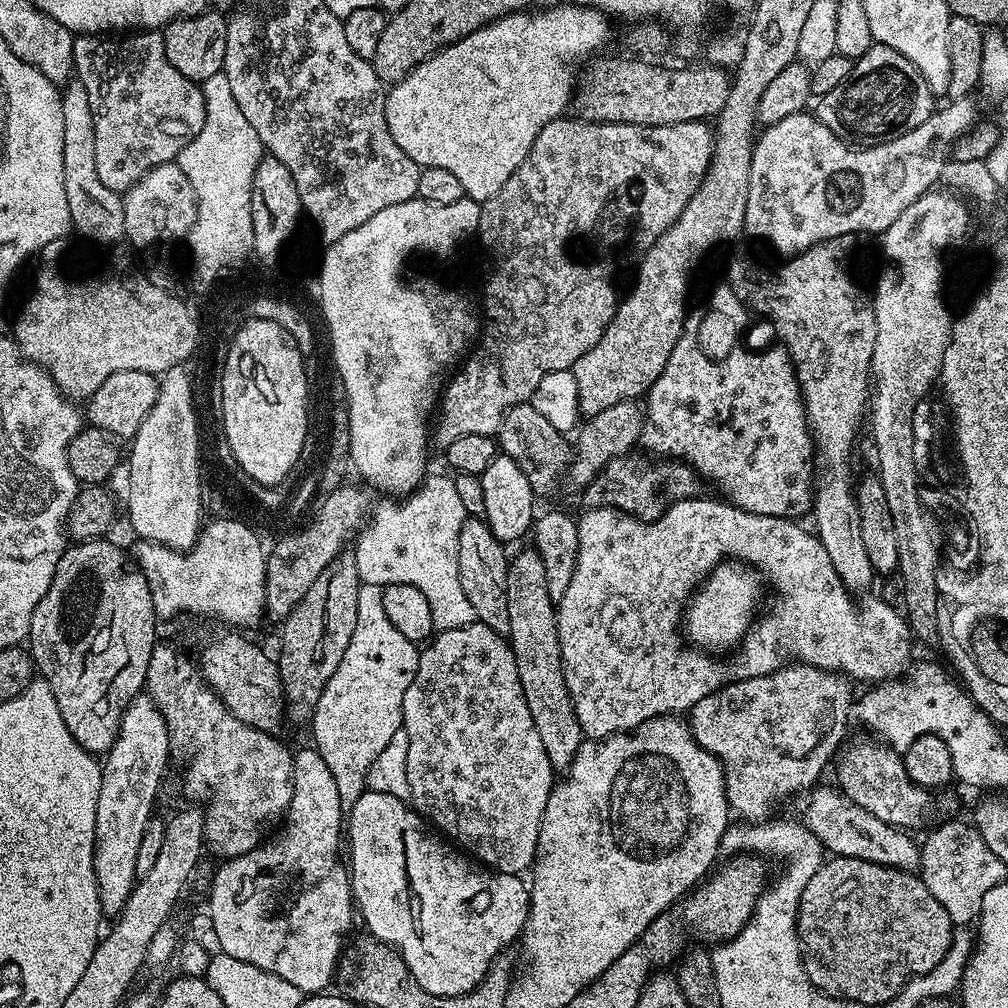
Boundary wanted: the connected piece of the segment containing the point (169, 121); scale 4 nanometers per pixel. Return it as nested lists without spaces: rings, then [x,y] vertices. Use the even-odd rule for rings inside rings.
[[[136,30],[131,34],[80,34],[72,42],[75,79],[86,88],[94,120],[94,151],[98,177],[110,190],[123,194],[148,171],[170,163],[202,130],[206,118],[201,85],[182,78],[166,59],[164,37],[156,30]]]

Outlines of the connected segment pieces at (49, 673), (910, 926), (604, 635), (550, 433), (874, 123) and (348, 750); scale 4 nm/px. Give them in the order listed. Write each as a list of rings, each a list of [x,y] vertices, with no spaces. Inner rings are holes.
[[[108,538],[88,540],[65,547],[64,553],[58,558],[58,566],[54,570],[50,590],[46,590],[42,602],[38,602],[38,610],[34,610],[34,618],[30,618],[30,630],[26,641],[37,673],[50,686],[50,690],[54,694],[54,702],[58,702],[58,710],[62,713],[62,722],[66,722],[66,730],[70,730],[70,734],[74,736],[74,742],[78,742],[78,746],[82,746],[87,752],[93,754],[107,754],[110,746],[114,746],[114,738],[118,738],[118,730],[124,712],[128,709],[128,703],[136,696],[141,695],[142,689],[145,687],[150,666],[150,654],[158,643],[158,637],[156,637],[158,617],[154,610],[150,586],[135,563],[129,557],[127,560],[123,550],[118,545],[111,544],[109,540]]]
[[[837,855],[825,859],[822,867],[814,874],[814,878],[810,878],[810,882],[806,884],[806,890],[802,892],[800,899],[800,914],[796,919],[796,933],[800,936],[800,950],[804,957],[804,969],[810,978],[810,982],[819,992],[825,992],[835,1000],[853,1000],[854,1002],[862,1002],[865,1006],[872,1006],[872,1004],[882,1006],[894,999],[902,990],[904,974],[910,972],[910,968],[912,968],[910,960],[914,960],[914,964],[916,964],[918,950],[930,948],[930,950],[936,952],[936,958],[938,958],[938,954],[945,952],[945,948],[949,948],[954,943],[952,931],[954,931],[954,925],[950,914],[946,914],[942,902],[938,902],[938,898],[934,898],[934,894],[930,894],[930,890],[924,885],[924,881],[919,875],[903,872],[890,866],[882,866],[878,862],[866,862],[862,858]]]
[[[715,498],[716,500],[700,499],[683,500],[674,506],[670,506],[666,510],[666,514],[662,514],[659,520],[640,520],[636,516],[628,515],[627,512],[621,512],[619,508],[609,508],[607,506],[589,507],[587,509],[589,512],[584,517],[579,517],[577,523],[576,565],[574,566],[570,584],[566,587],[566,592],[562,594],[556,604],[556,625],[558,626],[558,642],[562,650],[562,666],[566,674],[566,690],[570,690],[570,698],[574,702],[574,714],[578,714],[578,726],[582,726],[587,739],[602,741],[607,736],[615,736],[617,732],[634,732],[646,722],[650,722],[659,716],[691,713],[692,708],[698,702],[702,702],[702,698],[713,696],[725,684],[730,684],[734,680],[749,680],[755,676],[765,676],[767,672],[775,672],[777,668],[785,663],[784,647],[792,648],[793,654],[796,655],[793,657],[801,664],[813,664],[815,668],[823,668],[825,672],[838,672],[856,682],[859,682],[859,680],[872,680],[870,682],[890,681],[899,677],[901,675],[899,672],[904,667],[903,672],[909,667],[912,635],[907,619],[897,609],[896,613],[884,600],[864,600],[861,602],[860,608],[856,608],[855,602],[852,601],[855,600],[853,593],[849,592],[847,586],[842,582],[842,578],[838,578],[838,570],[834,570],[834,562],[830,562],[830,554],[826,554],[826,546],[822,546],[820,537],[816,535],[815,531],[808,529],[807,532],[800,525],[803,523],[786,516],[750,514],[746,510],[736,508],[720,498]],[[728,561],[751,566],[767,583],[769,580],[772,583],[773,590],[776,591],[776,601],[773,602],[768,616],[762,617],[763,615],[761,615],[758,622],[753,623],[752,627],[748,629],[748,634],[742,641],[742,647],[735,654],[732,654],[737,654],[737,656],[729,655],[727,664],[724,658],[717,658],[707,651],[695,646],[689,646],[682,635],[682,621],[696,589],[708,579],[710,573],[720,564]]]
[[[532,403],[519,404],[510,409],[502,418],[498,433],[498,448],[505,456],[518,462],[518,470],[526,474],[533,493],[537,497],[548,496],[556,488],[556,475],[565,471],[570,460],[570,444],[566,441],[565,433],[554,430]]]
[[[873,43],[866,54],[855,57],[850,78],[815,101],[814,115],[839,140],[847,140],[853,146],[872,148],[922,126],[934,111],[932,100],[934,93],[926,78],[918,74],[914,62],[902,58],[902,54],[890,50],[890,46]]]
[[[361,583],[358,590],[358,622],[350,638],[350,646],[346,646],[346,654],[342,654],[338,670],[334,670],[330,682],[326,682],[326,690],[322,690],[322,698],[318,698],[318,706],[310,721],[313,740],[311,743],[316,752],[322,754],[326,766],[330,766],[330,774],[334,774],[334,782],[338,785],[338,798],[345,814],[351,810],[354,802],[358,802],[358,798],[362,798],[368,788],[367,774],[371,764],[378,758],[378,754],[386,749],[394,734],[402,728],[402,698],[410,682],[414,682],[414,674],[418,674],[421,649],[413,640],[406,638],[406,634],[394,630],[394,622],[386,618],[386,609],[382,607],[383,593],[381,585]]]

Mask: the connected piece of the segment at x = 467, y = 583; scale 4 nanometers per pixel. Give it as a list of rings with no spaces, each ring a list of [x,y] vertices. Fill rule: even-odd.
[[[465,519],[458,534],[458,578],[462,582],[462,590],[466,590],[470,606],[474,606],[477,621],[490,626],[490,630],[500,636],[507,637],[510,614],[506,611],[506,578],[510,556],[504,553],[504,548],[505,545],[494,538],[490,526],[483,519]]]

